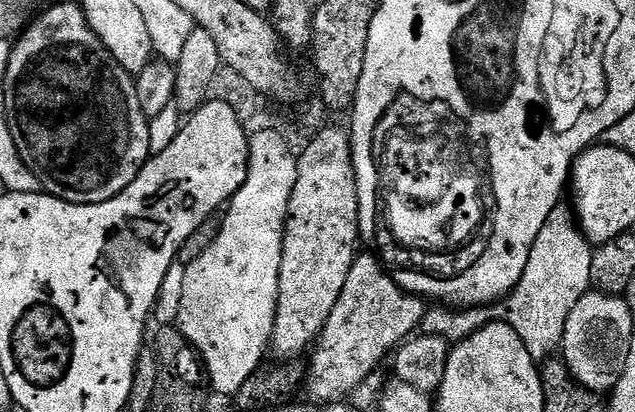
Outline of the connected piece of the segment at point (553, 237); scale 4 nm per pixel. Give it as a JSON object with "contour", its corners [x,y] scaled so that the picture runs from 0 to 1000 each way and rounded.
{"contour":[[[882,495],[869,524],[857,534],[857,553],[850,553],[850,573],[844,573],[844,592],[838,592],[838,621],[831,621],[825,670],[819,670],[819,689],[813,689],[805,714],[769,743],[672,750],[663,808],[687,811],[701,820],[704,833],[715,835],[772,782],[794,782],[809,799],[819,825],[825,825],[825,845],[831,845],[836,864],[844,874],[865,871],[871,862],[866,857],[871,850],[874,857],[885,837],[894,757],[901,757],[901,748],[907,748],[907,738],[931,701],[934,619],[931,590],[923,585],[902,507]]]}

